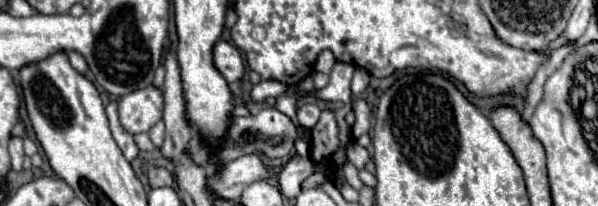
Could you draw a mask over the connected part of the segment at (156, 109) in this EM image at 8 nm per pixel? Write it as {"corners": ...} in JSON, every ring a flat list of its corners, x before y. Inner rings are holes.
{"corners":[[154,84,142,90,134,90,122,96,118,102,120,124,130,134,148,132,162,118,162,108,164,108,162,90,156,88]]}

